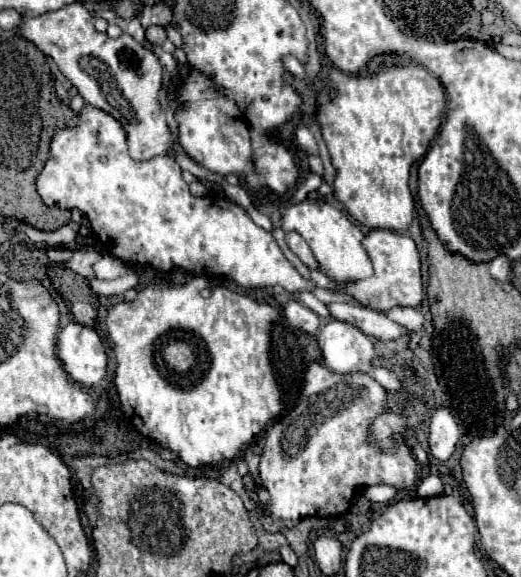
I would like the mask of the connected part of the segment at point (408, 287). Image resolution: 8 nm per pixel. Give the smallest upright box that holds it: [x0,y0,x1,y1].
[331,229,423,313]

